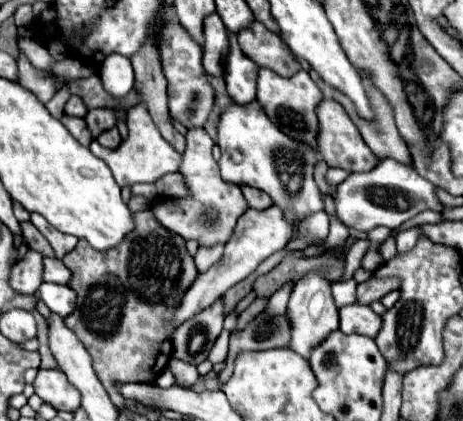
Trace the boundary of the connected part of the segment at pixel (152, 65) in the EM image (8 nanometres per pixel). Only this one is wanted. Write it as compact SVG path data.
M147 43L139 53L131 57L135 69L135 93L139 103L147 105L149 115L153 117L161 135L173 143L173 147L183 153L185 137L171 125L169 107L167 107L167 79L163 75L159 55L151 43Z

